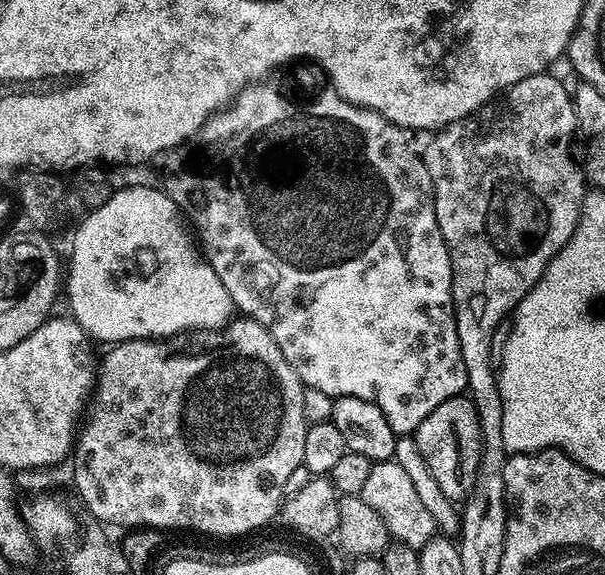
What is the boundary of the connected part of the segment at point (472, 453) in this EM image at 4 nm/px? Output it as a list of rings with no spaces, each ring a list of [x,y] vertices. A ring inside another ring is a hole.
[[[460,395],[445,399],[441,407],[429,411],[413,434],[421,459],[429,467],[437,487],[453,502],[459,503],[470,496],[479,474],[479,464],[483,454],[483,435],[479,426],[479,415],[470,396]]]

